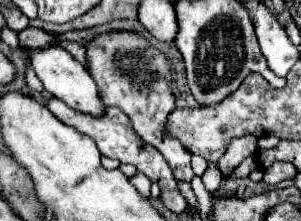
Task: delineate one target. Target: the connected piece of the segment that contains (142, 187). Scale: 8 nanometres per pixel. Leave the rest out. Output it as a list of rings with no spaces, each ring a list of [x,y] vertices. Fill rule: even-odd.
[[[138,172],[136,176],[132,176],[132,178],[130,178],[130,182],[134,184],[134,188],[136,188],[136,190],[146,198],[146,200],[150,200],[150,184],[152,184],[152,182],[150,182],[144,174],[140,174],[140,172]]]

